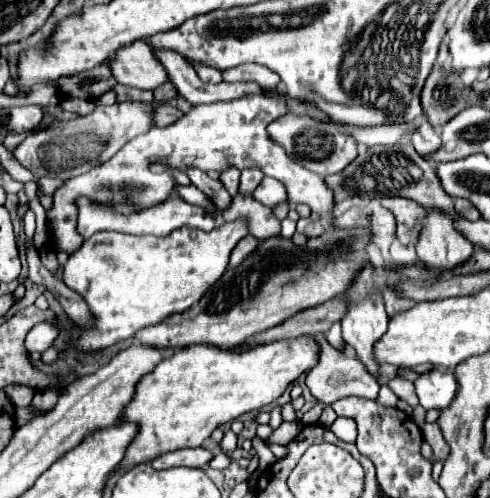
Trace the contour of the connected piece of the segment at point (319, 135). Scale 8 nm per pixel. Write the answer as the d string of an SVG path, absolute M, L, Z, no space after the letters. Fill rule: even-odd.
M283 114L275 122L267 126L267 132L273 142L285 148L289 158L293 158L297 164L307 168L309 172L315 172L319 176L329 176L345 170L355 158L357 158L357 142L353 142L351 136L343 134L339 128L319 122L311 116L297 116L297 114Z

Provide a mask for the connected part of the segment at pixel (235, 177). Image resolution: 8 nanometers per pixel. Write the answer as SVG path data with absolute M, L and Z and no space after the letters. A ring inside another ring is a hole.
M227 168L227 170L223 170L221 172L221 176L219 176L219 180L223 182L223 186L227 188L227 192L231 194L231 196L235 196L237 192L239 192L239 168Z

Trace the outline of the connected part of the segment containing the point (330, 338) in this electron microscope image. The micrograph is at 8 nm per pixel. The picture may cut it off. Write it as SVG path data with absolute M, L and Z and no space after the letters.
M337 322L337 324L333 324L331 328L329 328L329 332L325 332L325 338L327 338L327 342L333 346L333 348L341 348L343 346L343 338L341 338L341 324Z

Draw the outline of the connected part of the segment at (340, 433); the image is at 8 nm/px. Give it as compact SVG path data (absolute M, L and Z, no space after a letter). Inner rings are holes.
M337 418L329 430L343 442L355 442L357 438L357 426L353 418Z

